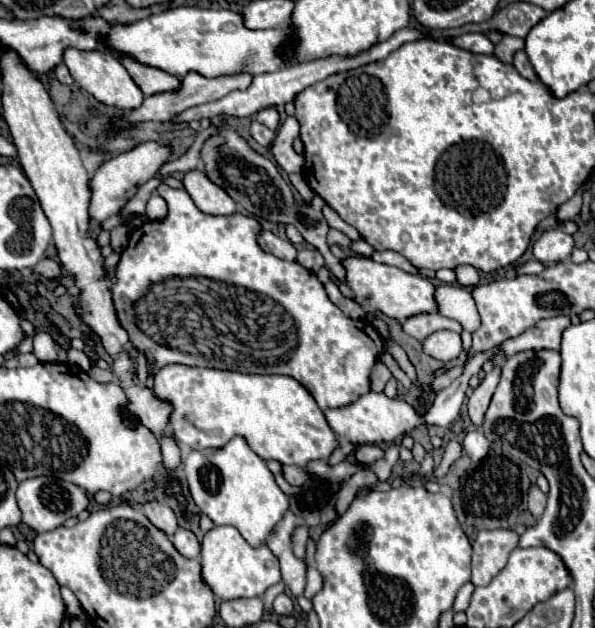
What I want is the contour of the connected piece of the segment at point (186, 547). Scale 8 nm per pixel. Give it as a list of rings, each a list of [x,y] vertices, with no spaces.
[[[178,529],[172,537],[172,545],[178,549],[180,555],[184,555],[186,559],[196,559],[200,555],[200,543],[196,539],[196,535],[190,529]]]

